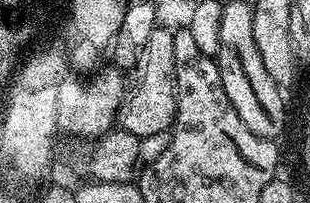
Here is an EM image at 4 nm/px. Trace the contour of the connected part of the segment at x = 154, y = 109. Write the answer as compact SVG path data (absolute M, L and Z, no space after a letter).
M156 27L149 35L144 61L144 78L136 90L129 92L123 98L123 104L118 110L119 128L130 131L136 137L147 139L167 134L176 117L176 68L174 67L173 30Z

